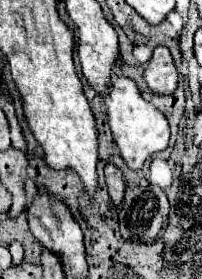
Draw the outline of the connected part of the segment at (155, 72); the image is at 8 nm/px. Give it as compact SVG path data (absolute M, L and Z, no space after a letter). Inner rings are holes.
M157 46L143 72L145 84L157 94L173 94L177 88L177 70L165 46Z

